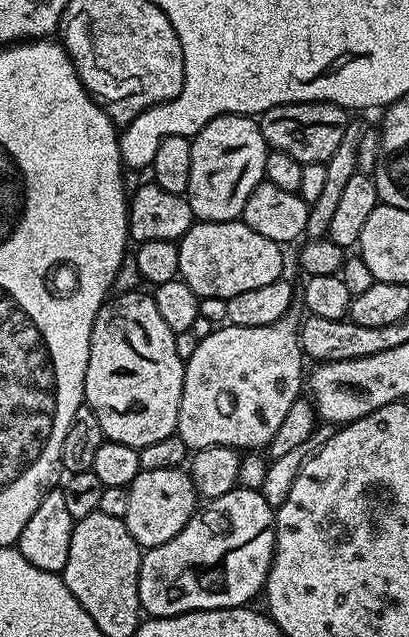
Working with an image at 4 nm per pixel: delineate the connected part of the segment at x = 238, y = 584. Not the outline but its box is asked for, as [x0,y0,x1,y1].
[138,488,275,618]

